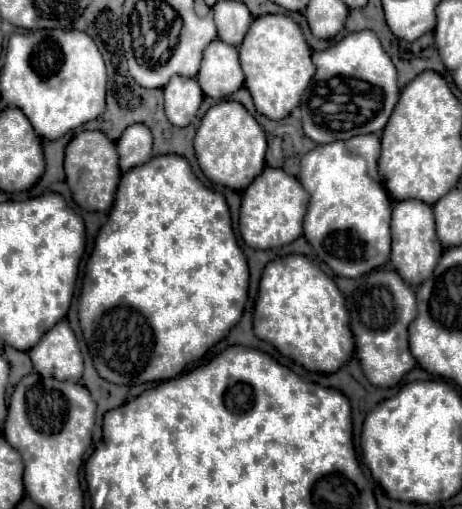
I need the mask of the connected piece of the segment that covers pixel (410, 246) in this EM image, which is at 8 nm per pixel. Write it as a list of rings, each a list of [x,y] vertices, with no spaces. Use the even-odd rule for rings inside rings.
[[[400,200],[394,202],[392,210],[392,256],[390,262],[396,268],[396,272],[410,284],[418,286],[424,280],[432,276],[432,270],[442,254],[442,244],[436,238],[434,232],[434,218],[432,218],[432,206],[420,200]]]

